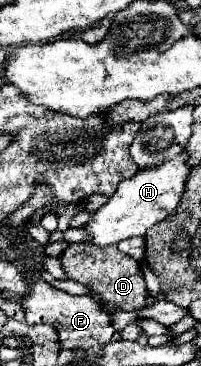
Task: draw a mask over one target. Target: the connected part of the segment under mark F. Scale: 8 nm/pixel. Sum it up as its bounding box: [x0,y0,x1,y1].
[20,279,122,349]

